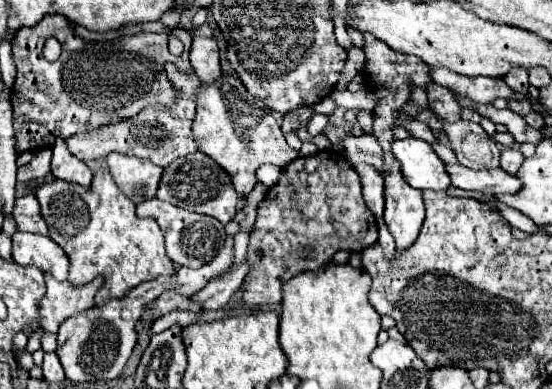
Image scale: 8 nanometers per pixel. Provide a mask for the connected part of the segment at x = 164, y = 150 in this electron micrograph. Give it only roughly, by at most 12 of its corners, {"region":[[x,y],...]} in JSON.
{"region":[[168,65],[180,95],[66,139],[82,161],[116,151],[166,167],[194,153],[196,73]]}

